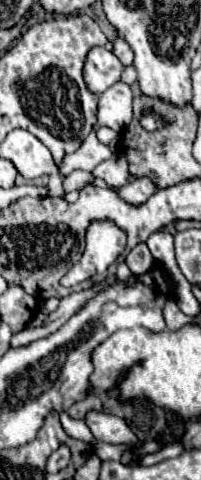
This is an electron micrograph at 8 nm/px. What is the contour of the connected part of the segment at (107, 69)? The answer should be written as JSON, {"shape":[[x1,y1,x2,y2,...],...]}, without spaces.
{"shape":[[92,48,84,64,86,86,90,88,90,92,102,94,106,88,120,80,122,70,122,62,112,52,108,52,106,48]]}

